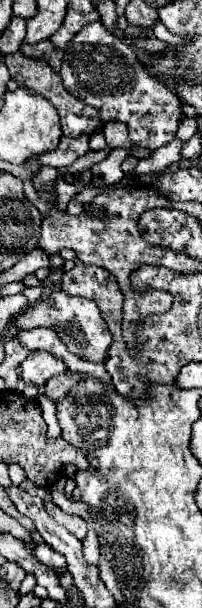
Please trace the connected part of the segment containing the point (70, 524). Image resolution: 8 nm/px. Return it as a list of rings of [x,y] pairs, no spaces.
[[[46,500],[46,512],[50,514],[50,518],[52,520],[56,520],[60,526],[64,526],[68,532],[72,532],[76,538],[84,538],[86,536],[86,532],[88,532],[88,524],[86,524],[86,520],[82,518],[82,516],[76,516],[76,514],[66,514],[66,512],[62,512],[54,502],[50,502],[50,500]]]

